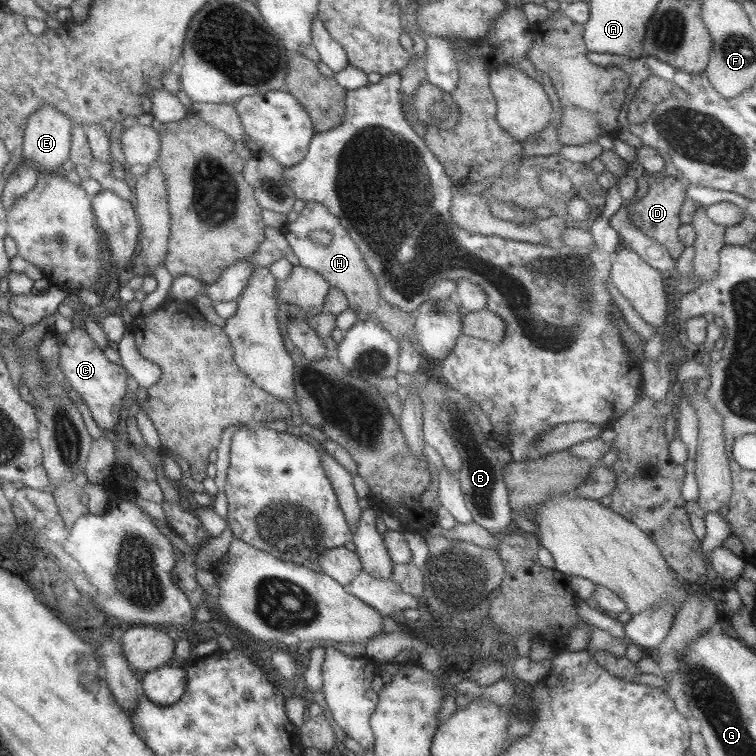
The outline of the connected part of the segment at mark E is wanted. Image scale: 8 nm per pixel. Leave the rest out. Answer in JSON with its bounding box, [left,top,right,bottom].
[22,105,72,173]

